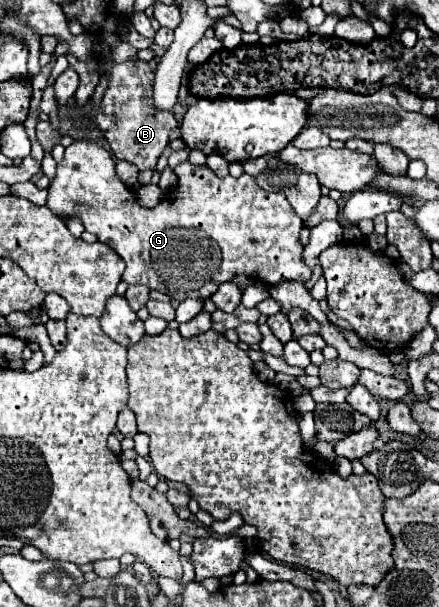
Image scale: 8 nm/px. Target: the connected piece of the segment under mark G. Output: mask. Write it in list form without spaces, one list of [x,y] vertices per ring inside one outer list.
[[[75,140],[71,146],[65,148],[65,156],[63,160],[57,164],[57,176],[55,180],[51,182],[49,186],[49,198],[47,198],[47,208],[57,214],[57,216],[75,216],[75,218],[81,218],[83,224],[85,224],[85,230],[87,232],[93,232],[99,236],[99,242],[103,244],[109,244],[111,248],[115,248],[115,252],[125,260],[127,268],[125,268],[125,274],[123,274],[123,280],[127,284],[147,284],[151,290],[159,290],[179,302],[183,302],[185,298],[209,298],[213,296],[213,292],[219,288],[219,284],[223,282],[231,282],[235,274],[245,274],[249,276],[251,280],[257,280],[257,282],[267,282],[267,284],[279,284],[283,280],[297,280],[301,284],[305,284],[309,278],[311,278],[311,268],[307,264],[303,264],[301,260],[301,252],[303,252],[303,246],[299,244],[299,232],[303,228],[303,220],[299,220],[299,216],[295,216],[295,210],[291,208],[291,204],[287,204],[287,198],[281,194],[281,192],[265,192],[263,188],[259,188],[253,180],[253,176],[249,174],[241,174],[239,178],[233,178],[233,176],[225,176],[225,178],[219,178],[215,176],[215,172],[211,172],[211,168],[207,166],[195,166],[187,162],[179,163],[175,169],[178,182],[176,188],[168,193],[167,198],[163,198],[159,202],[159,206],[155,208],[143,208],[137,204],[135,200],[135,194],[119,180],[119,176],[115,174],[115,162],[111,158],[111,154],[101,148],[99,144],[95,142],[89,142],[89,140]]]

